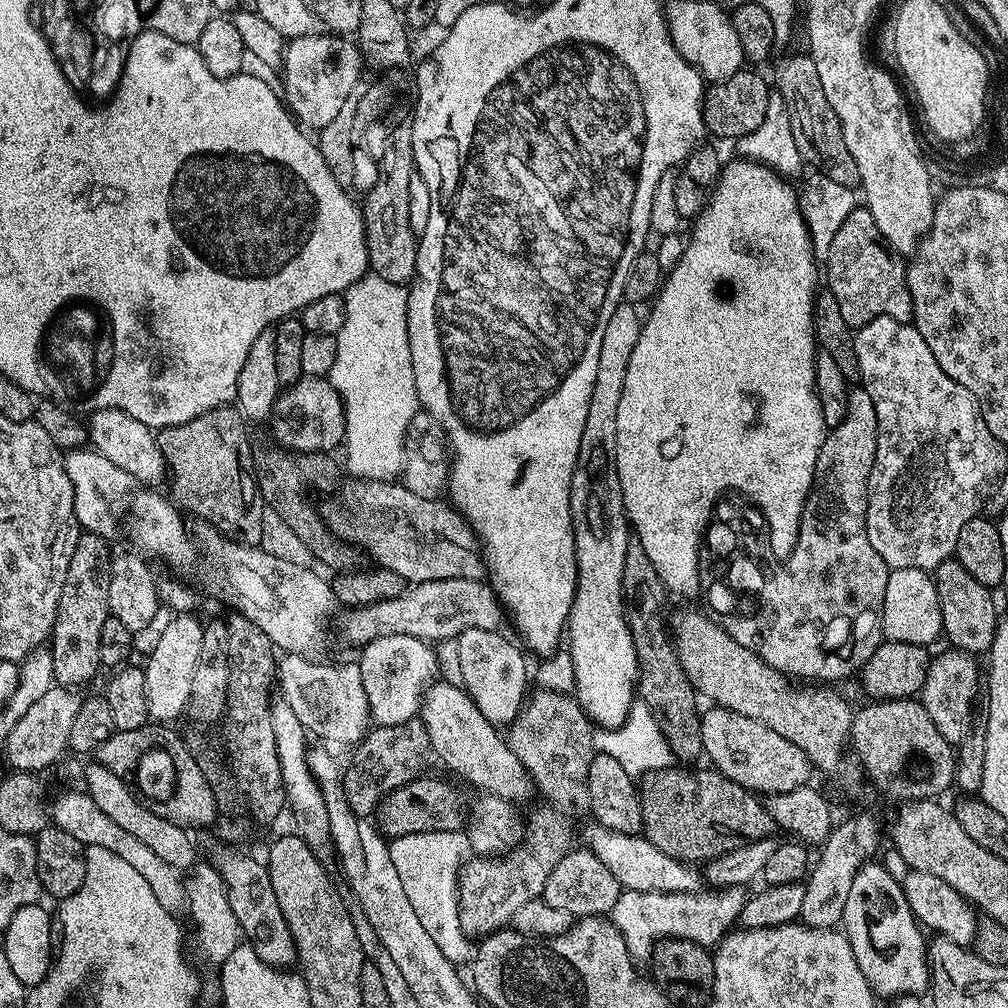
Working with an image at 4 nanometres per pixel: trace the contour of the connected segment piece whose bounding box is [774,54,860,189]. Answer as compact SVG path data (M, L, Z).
M803 55L784 57L776 66L776 84L774 80L775 91L780 94L787 108L789 126L794 134L794 141L805 161L809 165L814 164L813 167L819 173L825 174L828 178L832 178L846 187L855 189L860 183L858 166L854 163L854 158L850 158L850 150L848 150L843 137L842 126L838 122L838 114L834 112L834 106L830 106L830 101L826 98L825 91L822 90L822 81L818 78L818 66L815 65L811 55Z

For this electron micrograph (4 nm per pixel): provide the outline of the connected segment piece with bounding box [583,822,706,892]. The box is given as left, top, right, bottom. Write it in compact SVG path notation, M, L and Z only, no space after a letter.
M592 822L584 832L583 843L614 874L621 889L642 890L643 892L698 892L705 887L703 875L696 873L695 867L662 854L643 834L631 836L610 830L606 826Z

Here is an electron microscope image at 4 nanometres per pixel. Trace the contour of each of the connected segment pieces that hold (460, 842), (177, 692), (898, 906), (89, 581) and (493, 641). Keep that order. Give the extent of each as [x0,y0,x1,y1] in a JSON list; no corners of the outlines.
[[390,832,470,962],[144,613,203,724],[844,863,931,998],[50,531,114,690],[454,628,530,726]]

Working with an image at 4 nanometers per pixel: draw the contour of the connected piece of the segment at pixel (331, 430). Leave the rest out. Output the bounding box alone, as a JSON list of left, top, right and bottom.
[270,375,344,452]

